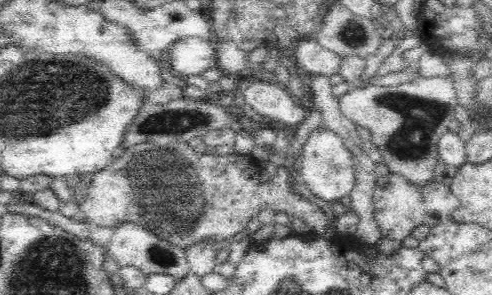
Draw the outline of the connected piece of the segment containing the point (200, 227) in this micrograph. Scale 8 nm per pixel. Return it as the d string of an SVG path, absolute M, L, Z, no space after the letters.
M183 142L169 143L161 147L155 144L137 144L123 150L123 154L120 151L104 170L92 175L91 182L86 184L87 190L79 204L78 212L80 217L87 220L86 222L98 228L101 226L114 228L121 223L134 222L159 239L184 249L199 242L217 243L227 240L243 232L249 220L258 218L263 210L268 209L273 212L285 212L289 217L296 216L306 222L310 232L325 235L325 238L333 238L337 232L325 228L325 213L316 204L297 194L295 184L298 176L291 174L287 164L281 164L276 169L273 178L263 180L260 164L251 155L235 153L220 156L216 151L206 154L201 149L193 149Z

